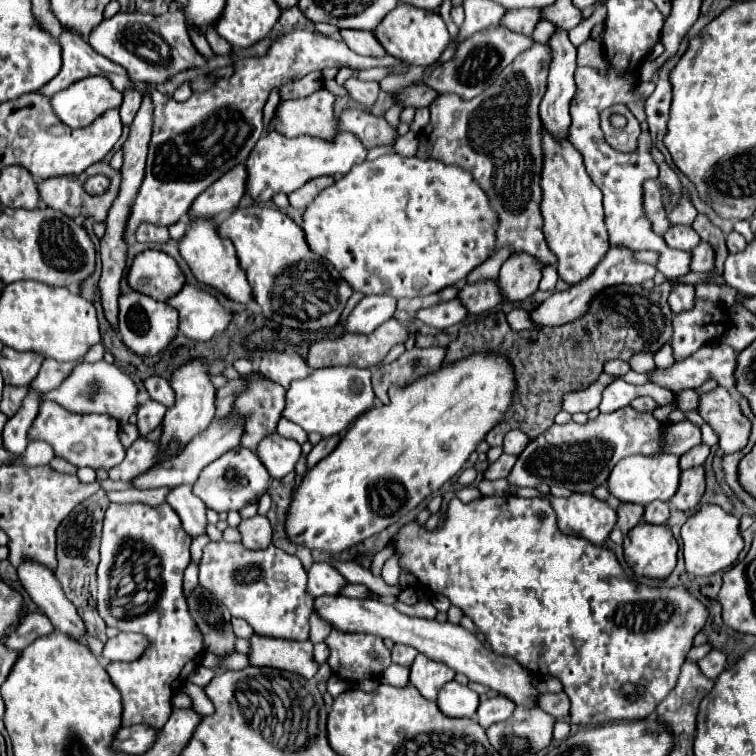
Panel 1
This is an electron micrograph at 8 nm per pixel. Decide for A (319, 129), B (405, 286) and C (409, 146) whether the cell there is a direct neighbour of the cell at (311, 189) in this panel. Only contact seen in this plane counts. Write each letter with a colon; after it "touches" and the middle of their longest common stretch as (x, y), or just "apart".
A: apart
B: touches (319, 193)
C: apart

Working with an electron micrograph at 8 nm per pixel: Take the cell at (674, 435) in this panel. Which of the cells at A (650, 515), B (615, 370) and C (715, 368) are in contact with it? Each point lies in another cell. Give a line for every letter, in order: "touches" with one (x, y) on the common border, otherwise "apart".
A: apart
B: apart
C: apart

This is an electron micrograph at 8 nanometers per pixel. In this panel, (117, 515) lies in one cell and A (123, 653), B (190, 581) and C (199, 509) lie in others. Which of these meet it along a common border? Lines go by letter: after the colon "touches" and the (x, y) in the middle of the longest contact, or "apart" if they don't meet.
A: touches (134, 659)
B: touches (182, 579)
C: touches (179, 519)

